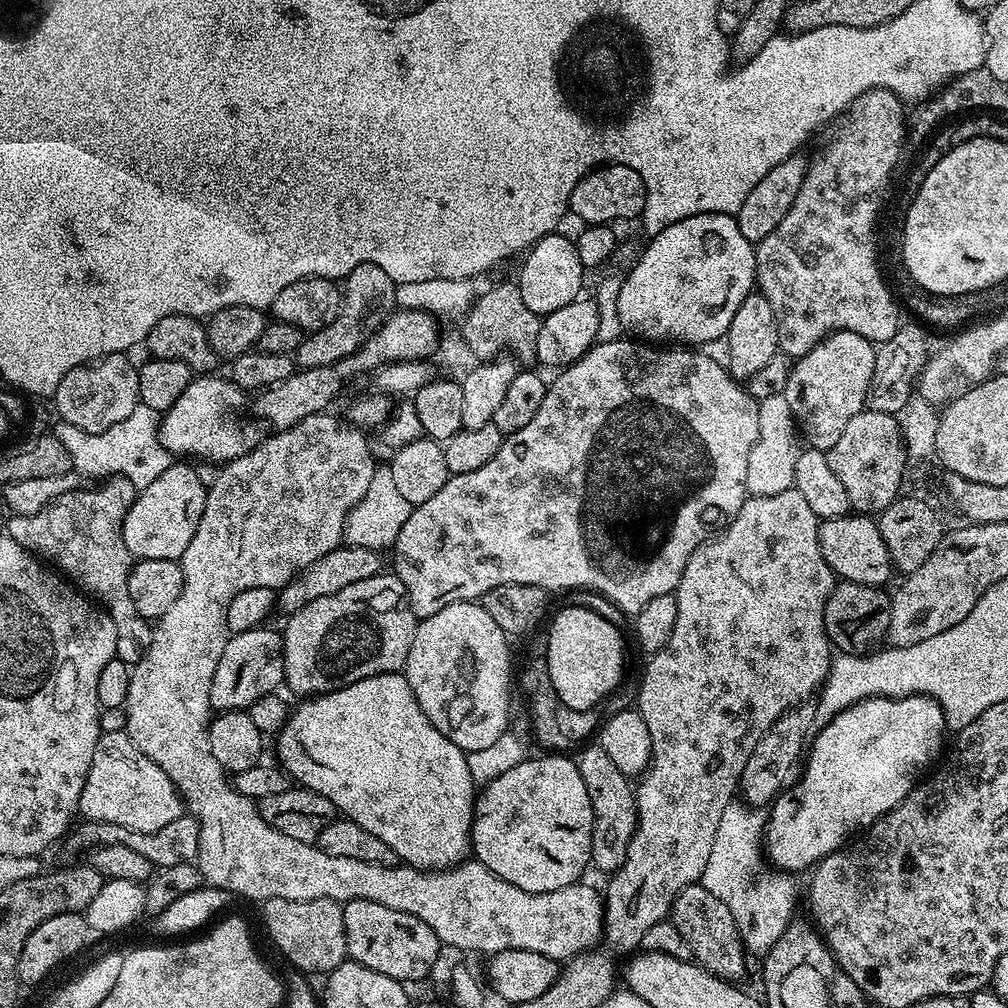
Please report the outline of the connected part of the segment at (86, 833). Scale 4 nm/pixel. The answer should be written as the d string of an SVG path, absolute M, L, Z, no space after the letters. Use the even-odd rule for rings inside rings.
M190 814L174 818L162 830L157 832L135 832L126 826L114 826L112 822L97 822L97 820L84 820L77 823L67 833L68 848L72 852L80 852L83 848L95 850L111 844L125 844L130 850L142 854L142 858L149 860L157 869L169 868L195 861L200 852L200 823ZM80 824L80 825L79 825Z

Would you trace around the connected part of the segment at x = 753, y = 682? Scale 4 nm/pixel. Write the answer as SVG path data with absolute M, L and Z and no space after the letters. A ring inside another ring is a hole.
M791 486L788 489L782 490L778 494L770 494L769 497L760 497L749 495L745 499L744 504L738 510L738 514L734 517L728 525L724 528L723 532L712 537L711 540L707 540L702 546L698 546L698 550L694 550L694 554L690 554L690 562L686 562L686 570L682 570L682 578L678 582L676 591L674 593L676 598L676 605L678 606L678 618L674 618L674 630L670 634L670 638L666 642L666 646L662 646L657 652L651 653L647 657L648 665L644 668L644 677L640 680L640 693L636 696L635 707L638 709L642 722L646 722L646 730L650 734L652 739L652 759L650 761L650 767L647 772L643 773L639 777L638 783L635 785L634 791L636 793L636 833L632 836L630 846L626 850L626 858L624 859L624 865L620 867L616 872L611 873L607 877L608 880L608 896L603 897L604 901L604 931L603 935L608 936L608 940L617 948L620 952L628 952L632 954L640 948L642 938L646 934L646 930L650 930L650 926L658 926L658 922L669 919L672 911L672 903L678 898L678 894L682 890L686 890L686 886L697 883L699 881L702 870L706 870L706 862L710 859L710 850L714 850L714 838L718 834L718 822L722 822L722 814L726 810L726 806L733 803L734 797L737 795L740 787L740 775L742 770L746 770L746 762L750 762L750 754L754 754L754 746L758 746L758 742L766 734L766 730L770 730L770 726L777 720L783 712L788 712L790 709L803 705L804 700L808 695L815 693L817 689L824 683L824 679L828 677L828 671L832 665L832 658L834 655L834 645L829 640L826 630L824 629L824 611L826 610L826 602L830 598L832 589L834 587L834 573L832 568L826 562L826 558L822 554L822 546L820 545L820 520L814 514L814 510L810 510L810 505L806 502L806 498L802 498L802 494L798 494L796 487Z

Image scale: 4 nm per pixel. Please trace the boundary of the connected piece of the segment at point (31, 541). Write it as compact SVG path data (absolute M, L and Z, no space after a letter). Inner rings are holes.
M118 475L105 479L101 484L104 484L101 488L81 486L74 492L64 493L29 517L13 515L6 535L60 572L68 568L64 576L77 589L99 601L114 622L114 630L118 634L116 659L135 666L147 654L153 630L150 621L138 614L134 598L130 598L128 593L128 575L132 572L134 558L126 550L120 533L126 514L136 500L137 490L129 478ZM80 532L112 533L108 536L108 544L79 544Z

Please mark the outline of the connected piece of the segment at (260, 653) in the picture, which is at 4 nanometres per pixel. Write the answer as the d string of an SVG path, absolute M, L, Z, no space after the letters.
M269 626L229 635L218 670L214 670L210 702L217 713L247 710L258 698L271 696L284 684L284 637Z

